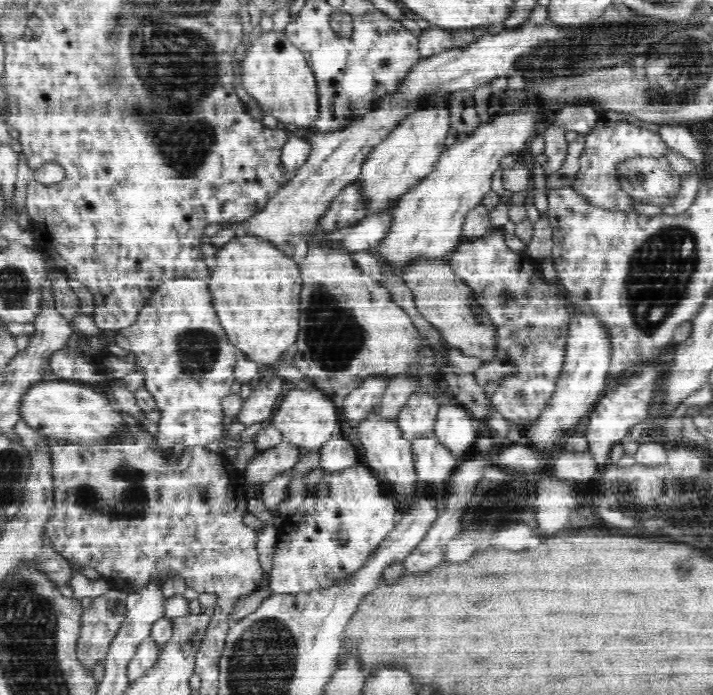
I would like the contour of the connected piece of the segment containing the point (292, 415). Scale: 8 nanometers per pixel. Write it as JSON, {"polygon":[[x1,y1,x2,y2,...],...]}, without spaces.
{"polygon":[[292,389,283,398,270,418,274,428,282,435,282,441,296,449,297,456,318,452,332,437,343,433,342,424,337,419,336,405,320,391,304,392]]}

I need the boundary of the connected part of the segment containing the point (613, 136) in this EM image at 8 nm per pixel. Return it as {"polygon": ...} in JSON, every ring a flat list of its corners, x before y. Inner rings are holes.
{"polygon":[[627,121,614,124,609,128,590,130,585,136,586,147,581,154,581,165,572,185,582,194,588,195,592,204,613,208,614,211,631,211,631,196,621,191,618,181,614,179,616,162,628,156,662,156,667,145,661,140,659,131,652,132]]}

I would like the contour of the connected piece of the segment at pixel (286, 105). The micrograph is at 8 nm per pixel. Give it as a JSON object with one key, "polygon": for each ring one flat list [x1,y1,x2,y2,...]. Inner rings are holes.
{"polygon":[[263,31,246,51,242,65,242,86,254,97,264,115,275,116,281,124,314,125,321,110,318,82,306,55,285,34]]}

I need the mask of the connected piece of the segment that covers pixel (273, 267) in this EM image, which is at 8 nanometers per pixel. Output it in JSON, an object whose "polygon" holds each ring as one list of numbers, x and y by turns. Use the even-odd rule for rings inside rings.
{"polygon":[[246,236,226,243,216,262,209,289,230,344,263,367,282,363,280,356,296,342,300,330,301,265,269,242]]}

